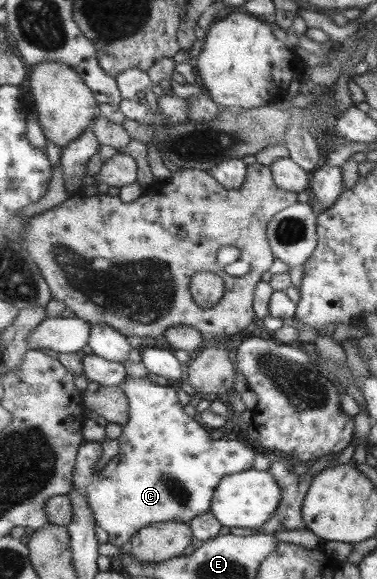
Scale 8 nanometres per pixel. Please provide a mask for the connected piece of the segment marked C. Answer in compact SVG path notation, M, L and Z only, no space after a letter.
M127 375L126 378L124 378L124 384L122 384L121 388L122 391L124 391L124 395L126 395L126 401L128 401L128 421L126 421L126 423L121 426L122 430L120 437L116 440L116 442L118 442L118 453L110 458L107 464L104 464L102 468L95 471L94 469L91 469L91 466L92 464L98 464L98 460L101 455L100 443L86 442L80 444L76 453L74 470L72 471L72 489L78 490L80 494L84 494L84 496L86 496L86 500L88 500L88 506L90 506L90 510L92 510L94 523L102 530L106 531L107 542L112 544L112 546L124 548L128 543L128 540L130 540L132 534L144 526L168 521L188 523L195 516L204 514L209 510L212 493L214 492L218 482L220 482L220 479L226 475L252 469L254 452L250 450L250 446L244 446L244 444L242 444L242 442L238 442L238 440L214 440L211 438L209 436L209 429L205 428L195 417L190 417L184 413L183 407L180 406L178 399L176 398L176 390L174 390L170 384L161 386L148 380L147 377L139 378Z

